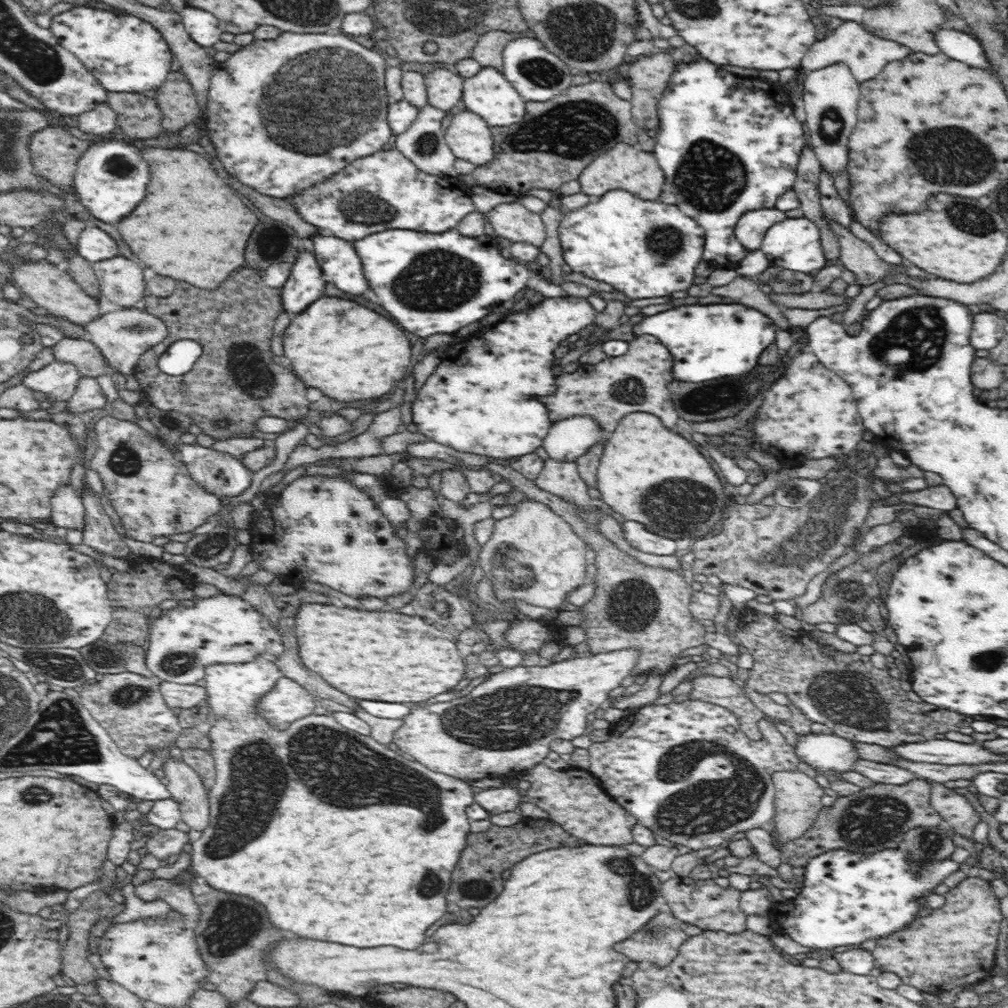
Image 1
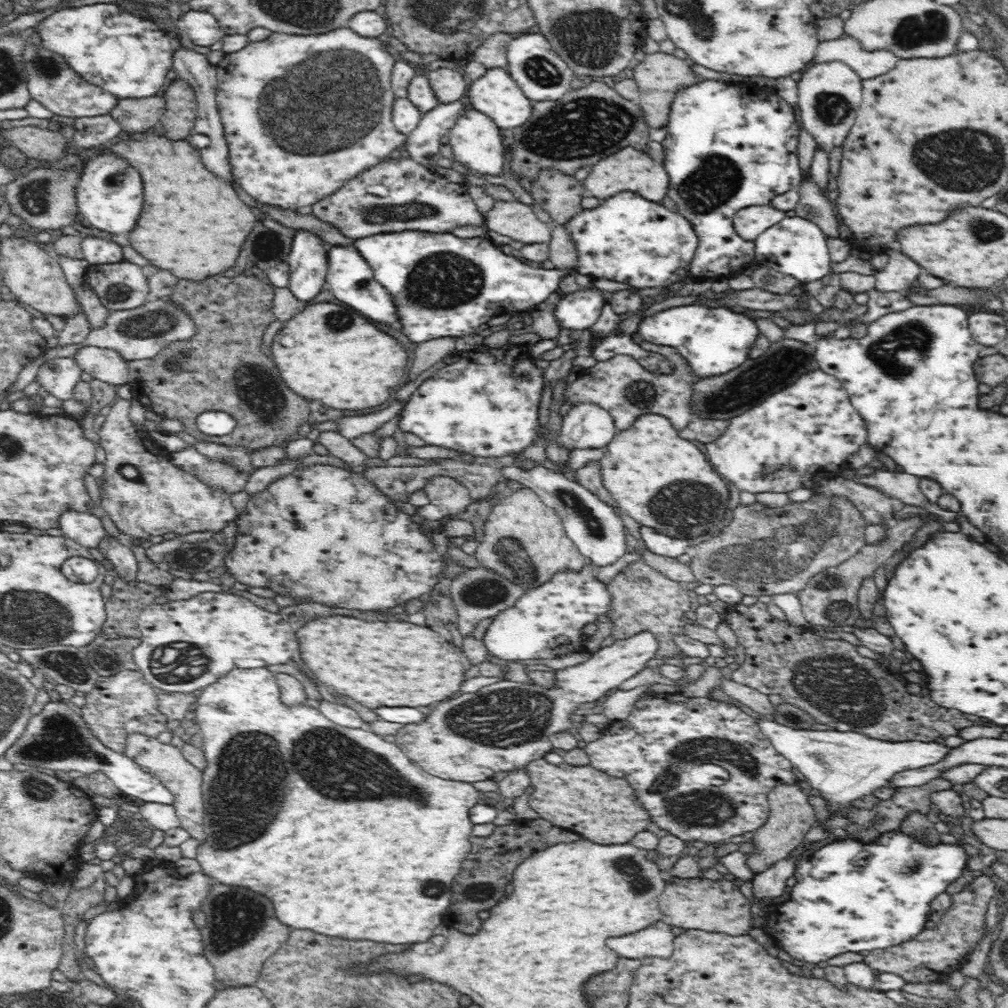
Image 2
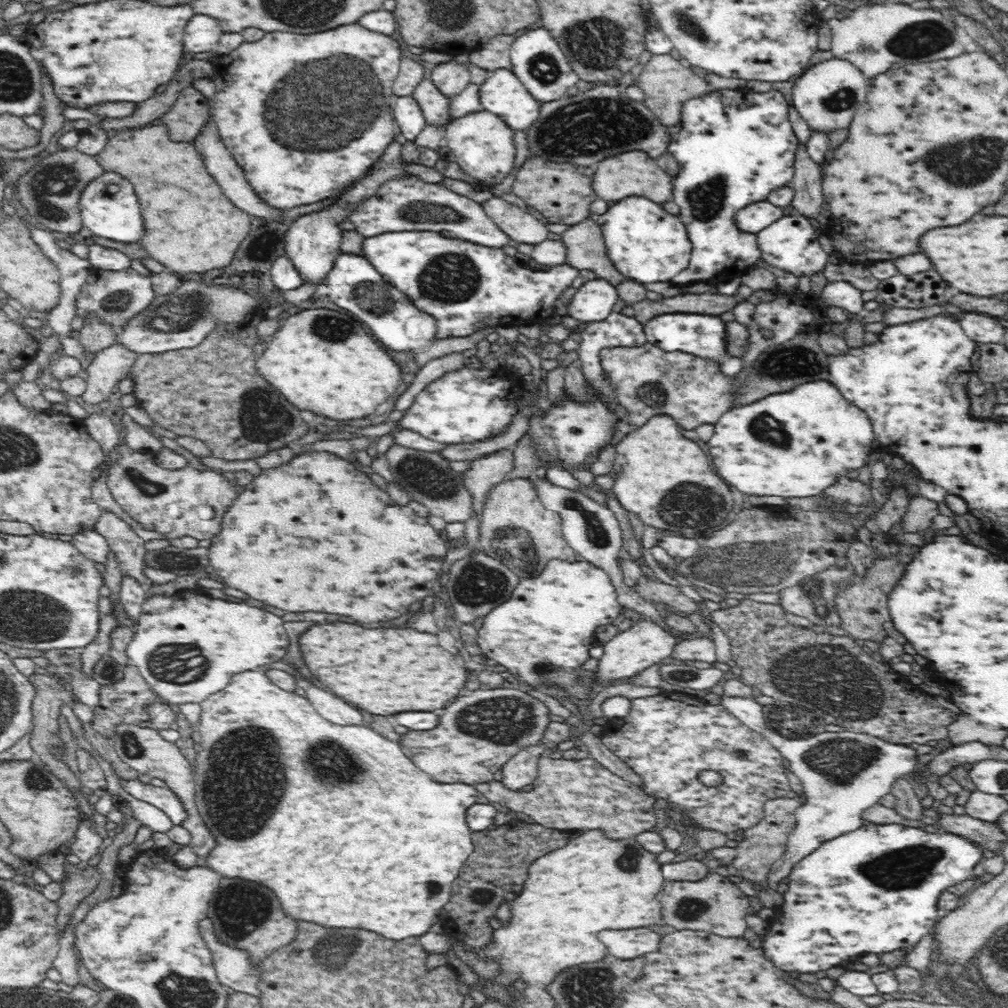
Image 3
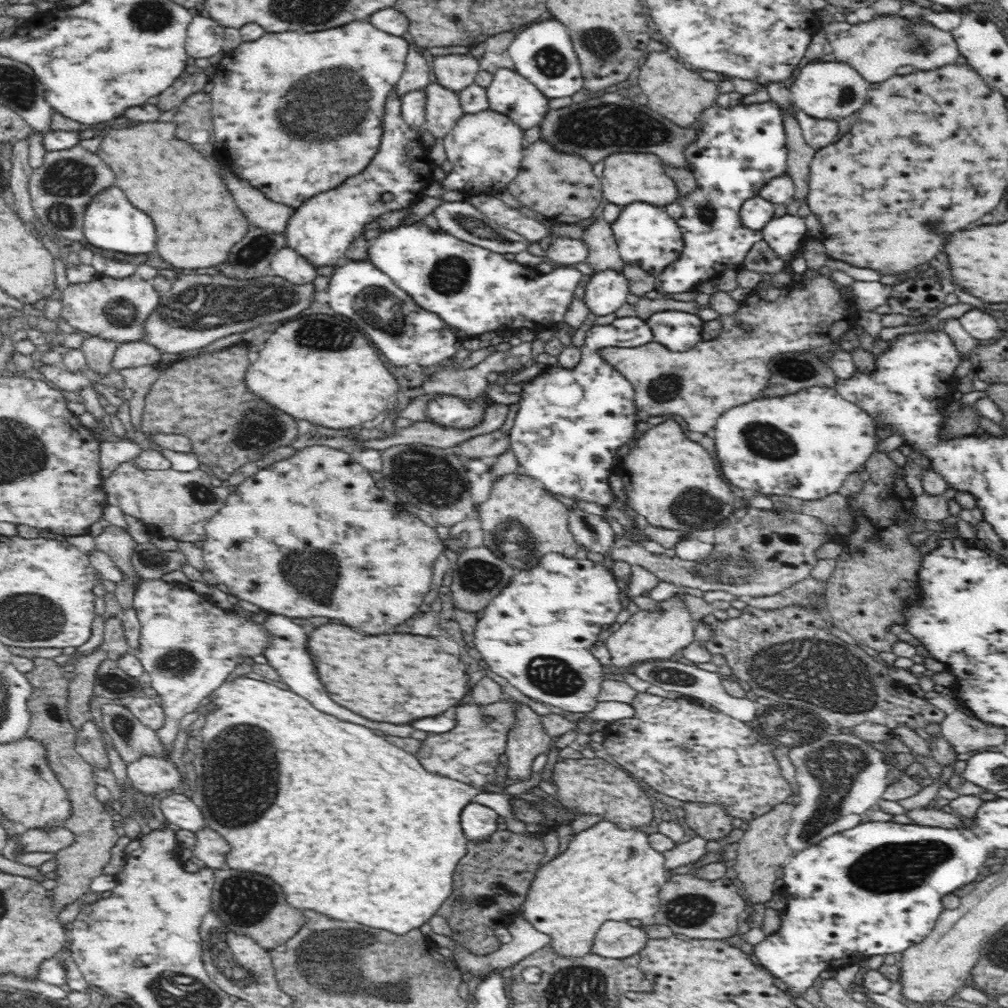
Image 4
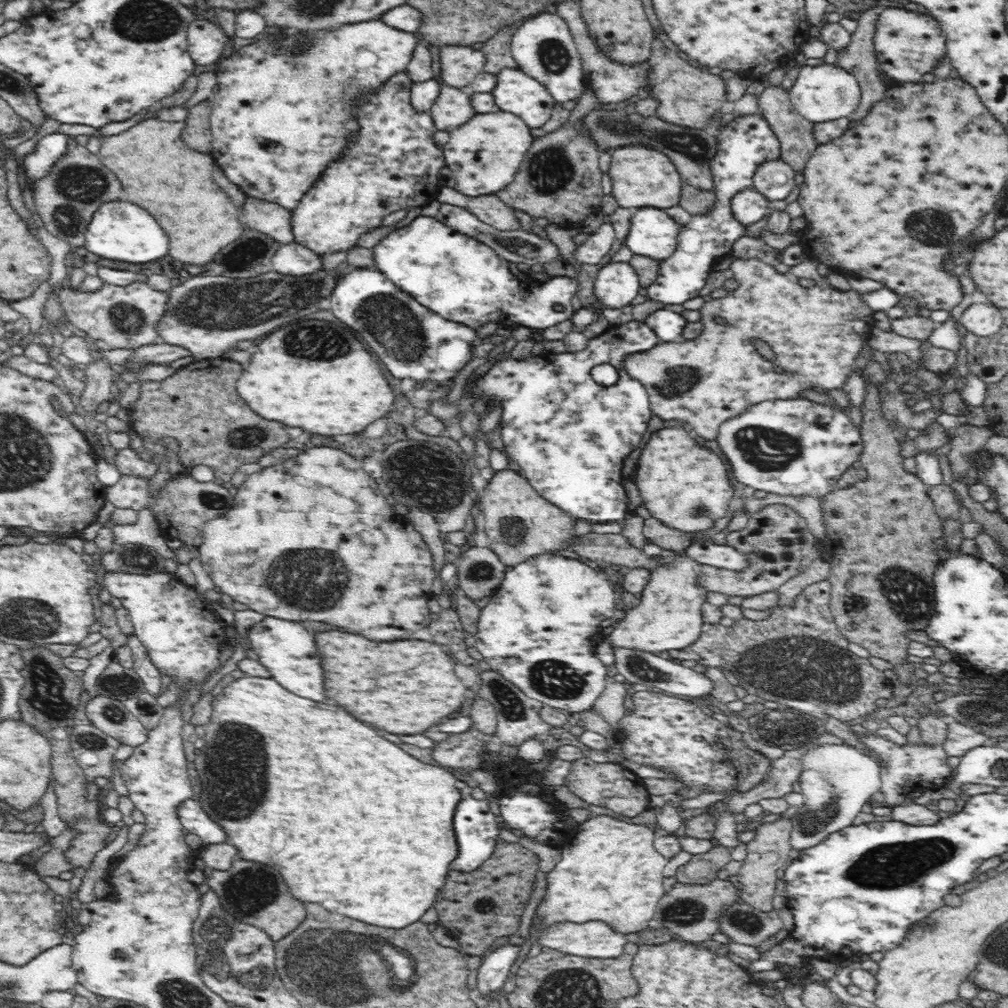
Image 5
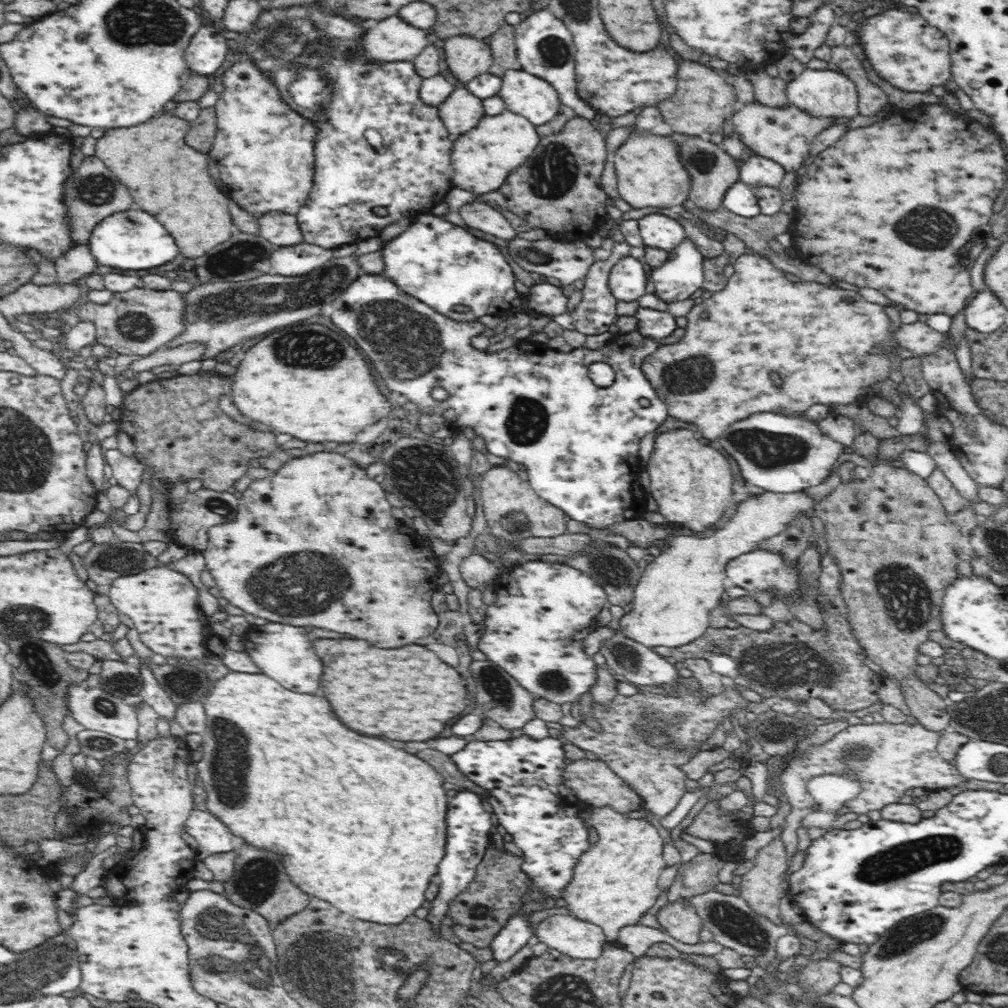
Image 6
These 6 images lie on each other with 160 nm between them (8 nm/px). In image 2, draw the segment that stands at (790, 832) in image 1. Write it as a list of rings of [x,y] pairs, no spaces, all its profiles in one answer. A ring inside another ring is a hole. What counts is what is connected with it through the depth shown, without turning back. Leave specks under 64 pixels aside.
[[[782,784],[776,786],[768,794],[769,818],[766,824],[748,836],[748,841],[754,844],[755,850],[748,853],[747,866],[755,875],[765,871],[768,867],[788,858],[808,834],[816,826],[817,818],[814,808],[808,802],[809,792],[800,788],[799,784]]]

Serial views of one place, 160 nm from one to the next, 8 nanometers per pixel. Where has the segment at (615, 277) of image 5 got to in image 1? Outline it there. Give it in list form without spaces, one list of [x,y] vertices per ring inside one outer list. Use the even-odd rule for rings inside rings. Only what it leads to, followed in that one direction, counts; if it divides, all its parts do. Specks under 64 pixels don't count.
[[[545,298],[532,308],[508,314],[496,326],[474,334],[476,338],[446,346],[441,355],[442,363],[422,385],[411,406],[418,432],[422,432],[429,441],[444,444],[454,450],[491,458],[513,460],[543,447],[543,440],[554,423],[549,418],[546,405],[541,401],[557,390],[556,377],[552,372],[554,350],[569,336],[595,324],[596,316],[597,311],[590,305],[588,298]]]

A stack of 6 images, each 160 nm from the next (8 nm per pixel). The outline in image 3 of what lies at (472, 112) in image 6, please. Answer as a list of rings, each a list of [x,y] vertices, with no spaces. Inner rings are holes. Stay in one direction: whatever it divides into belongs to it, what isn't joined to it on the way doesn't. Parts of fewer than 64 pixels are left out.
[[[422,79],[411,95],[419,104],[426,124],[435,126],[438,130],[448,128],[452,122],[452,113],[449,110],[450,98],[429,79]]]

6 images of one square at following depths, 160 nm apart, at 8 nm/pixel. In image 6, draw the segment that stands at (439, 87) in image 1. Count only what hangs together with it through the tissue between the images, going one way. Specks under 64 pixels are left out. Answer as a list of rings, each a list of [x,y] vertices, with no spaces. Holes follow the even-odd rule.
[[[454,35],[444,41],[446,62],[450,72],[464,86],[478,74],[488,72],[492,62],[491,48],[474,35]]]

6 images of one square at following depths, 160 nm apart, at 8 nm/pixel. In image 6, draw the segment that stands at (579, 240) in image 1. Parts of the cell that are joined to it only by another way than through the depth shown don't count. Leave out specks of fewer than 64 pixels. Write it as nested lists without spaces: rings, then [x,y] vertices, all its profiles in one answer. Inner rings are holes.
[[[651,213],[637,220],[646,247],[673,251],[686,238],[684,225],[661,213]]]

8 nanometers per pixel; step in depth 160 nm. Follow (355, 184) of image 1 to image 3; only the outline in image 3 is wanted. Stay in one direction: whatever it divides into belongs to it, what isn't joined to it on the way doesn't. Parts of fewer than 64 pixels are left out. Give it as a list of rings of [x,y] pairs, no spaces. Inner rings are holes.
[[[416,175],[398,181],[386,182],[385,186],[380,186],[378,196],[368,198],[350,216],[350,219],[355,230],[364,236],[378,236],[394,232],[394,230],[428,230],[454,234],[456,238],[462,238],[463,241],[468,240],[476,245],[484,244],[487,248],[492,249],[506,246],[511,239],[482,210],[482,204],[457,194],[440,183],[424,182]]]

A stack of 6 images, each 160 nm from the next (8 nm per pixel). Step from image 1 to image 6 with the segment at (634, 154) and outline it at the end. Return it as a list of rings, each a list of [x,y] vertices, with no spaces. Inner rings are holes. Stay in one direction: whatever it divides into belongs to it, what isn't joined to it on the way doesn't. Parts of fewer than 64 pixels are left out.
[[[634,130],[626,142],[617,148],[614,155],[620,198],[628,202],[632,209],[646,208],[646,206],[670,208],[688,202],[689,190],[692,189],[692,177],[680,162],[682,160],[682,156],[678,156],[680,143],[670,136],[644,136],[637,133],[637,130]]]

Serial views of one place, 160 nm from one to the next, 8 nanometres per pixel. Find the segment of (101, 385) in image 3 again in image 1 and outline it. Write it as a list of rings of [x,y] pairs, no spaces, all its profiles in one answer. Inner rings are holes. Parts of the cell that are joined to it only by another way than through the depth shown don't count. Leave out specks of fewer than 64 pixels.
[[[64,337],[51,349],[56,361],[74,365],[82,373],[82,377],[112,377],[114,373],[118,373],[106,363],[100,350],[88,340]]]

